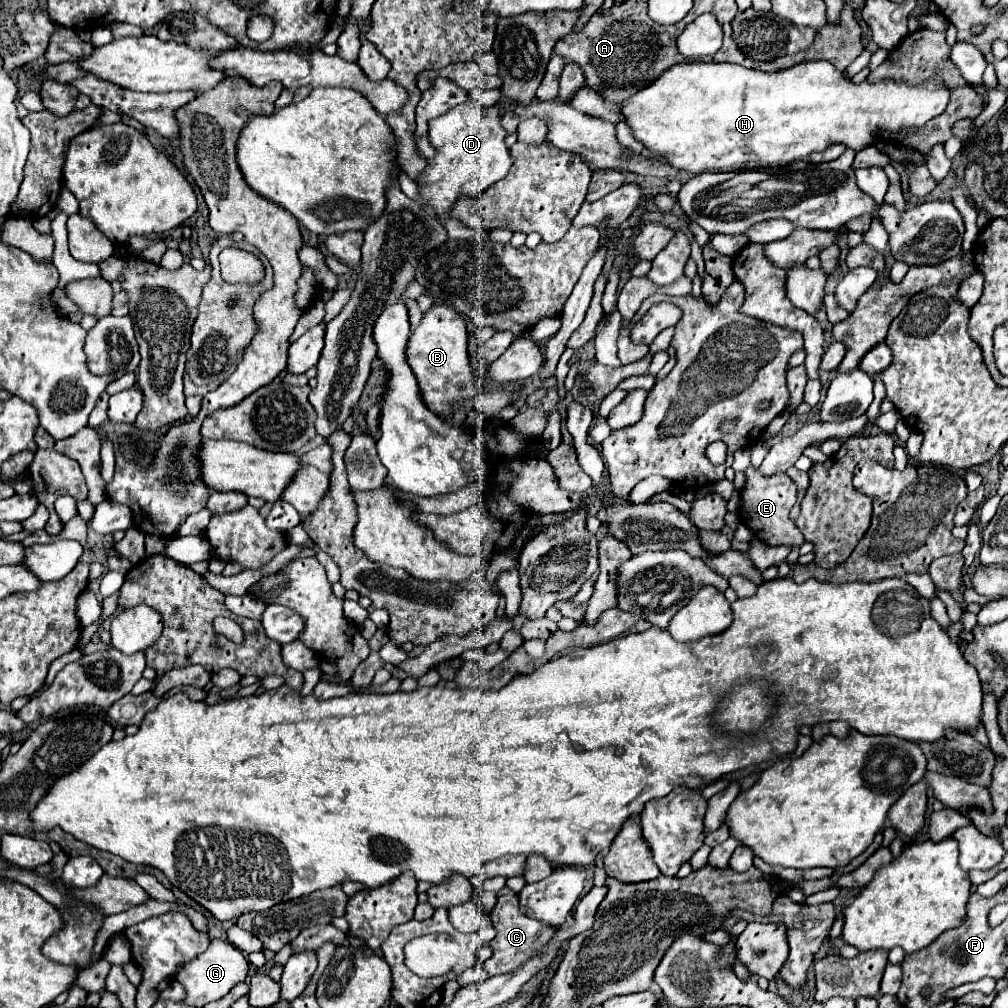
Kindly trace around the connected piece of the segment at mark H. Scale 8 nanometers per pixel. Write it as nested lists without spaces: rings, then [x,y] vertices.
[[[680,62],[664,70],[652,84],[618,104],[622,120],[632,130],[632,136],[642,142],[652,156],[666,164],[688,172],[690,176],[702,172],[730,172],[748,166],[776,168],[788,166],[812,152],[822,152],[840,142],[856,152],[870,146],[878,138],[878,130],[898,132],[902,128],[920,128],[928,120],[942,114],[948,104],[948,90],[940,78],[932,78],[926,86],[906,86],[904,82],[854,84],[844,72],[834,70],[830,62],[802,62],[786,70],[760,72],[738,64],[716,62]]]

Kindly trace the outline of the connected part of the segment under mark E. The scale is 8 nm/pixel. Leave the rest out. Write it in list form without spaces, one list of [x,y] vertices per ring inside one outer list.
[[[750,466],[746,470],[746,484],[740,490],[740,506],[738,506],[738,518],[744,526],[748,526],[758,540],[762,540],[768,546],[780,546],[780,544],[792,544],[800,546],[804,544],[804,538],[796,524],[790,520],[790,510],[796,504],[796,484],[786,472],[776,472],[772,476],[764,476],[758,468]]]

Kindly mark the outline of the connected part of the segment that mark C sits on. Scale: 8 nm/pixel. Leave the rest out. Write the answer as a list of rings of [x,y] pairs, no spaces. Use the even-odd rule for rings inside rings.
[[[504,886],[500,892],[498,892],[498,902],[490,914],[492,918],[492,924],[496,928],[496,938],[490,942],[490,948],[492,948],[492,958],[486,962],[486,970],[490,976],[496,976],[496,974],[506,974],[510,970],[516,970],[526,958],[534,956],[538,950],[542,950],[542,946],[554,936],[554,928],[534,920],[534,918],[528,918],[520,912],[518,908],[518,894],[512,892],[508,886]]]

